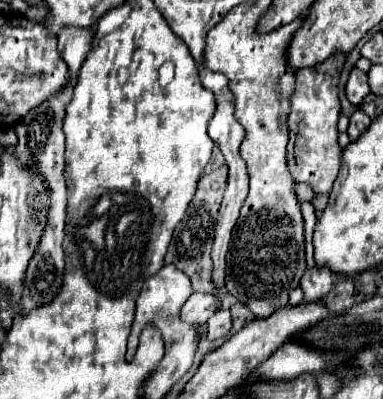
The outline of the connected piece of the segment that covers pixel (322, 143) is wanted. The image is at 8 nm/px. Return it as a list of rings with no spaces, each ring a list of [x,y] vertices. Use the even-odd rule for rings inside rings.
[[[333,55],[325,63],[313,69],[297,71],[295,95],[291,97],[291,113],[287,119],[289,125],[289,145],[287,145],[287,161],[289,171],[295,183],[311,183],[315,195],[329,193],[331,185],[341,167],[341,147],[337,145],[337,119],[341,113],[337,85],[339,75],[343,71],[345,55]]]

